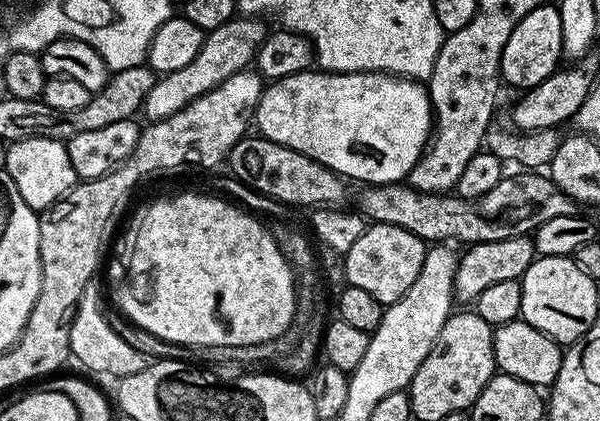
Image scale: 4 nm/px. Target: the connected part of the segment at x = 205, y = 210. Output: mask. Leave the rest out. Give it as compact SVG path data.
M180 192L177 196L164 196L161 200L156 200L144 212L144 217L136 224L136 233L132 236L132 249L128 252L128 273L124 276L124 281L120 284L120 308L137 324L140 328L145 328L152 336L157 336L160 340L169 340L172 346L191 346L193 344L201 344L202 346L238 346L245 348L251 344L267 344L280 336L290 326L292 315L296 312L296 278L294 269L286 262L286 258L282 254L282 250L276 245L276 237L271 231L268 232L251 216L248 212L243 212L236 204L231 204L228 200L223 200L220 196L207 196L204 192Z

